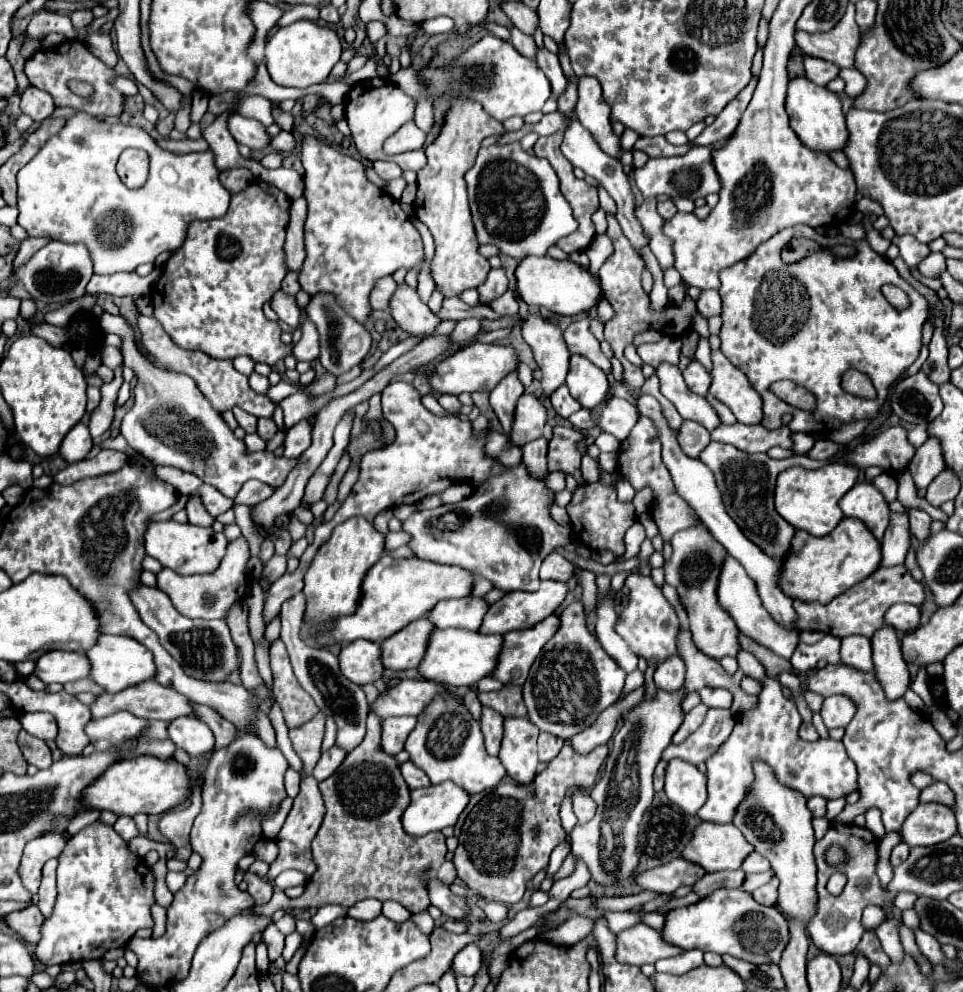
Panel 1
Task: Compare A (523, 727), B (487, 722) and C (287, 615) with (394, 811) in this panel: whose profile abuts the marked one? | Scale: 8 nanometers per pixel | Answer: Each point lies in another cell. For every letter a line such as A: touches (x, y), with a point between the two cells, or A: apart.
A: apart
B: apart
C: touches (364, 734)

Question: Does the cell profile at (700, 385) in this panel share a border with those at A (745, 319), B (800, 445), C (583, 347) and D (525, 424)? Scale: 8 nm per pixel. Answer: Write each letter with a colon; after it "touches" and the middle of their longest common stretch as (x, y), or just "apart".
A: apart
B: apart
C: apart
D: apart

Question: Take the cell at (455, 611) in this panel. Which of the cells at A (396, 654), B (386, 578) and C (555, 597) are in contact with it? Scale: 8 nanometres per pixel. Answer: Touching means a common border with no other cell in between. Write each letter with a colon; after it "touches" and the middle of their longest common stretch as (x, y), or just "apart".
A: touches (430, 622)
B: touches (443, 599)
C: touches (483, 617)

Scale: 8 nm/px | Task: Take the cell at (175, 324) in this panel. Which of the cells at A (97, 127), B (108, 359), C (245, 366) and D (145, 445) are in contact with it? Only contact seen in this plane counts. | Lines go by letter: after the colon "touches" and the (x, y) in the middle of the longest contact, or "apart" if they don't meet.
A: touches (201, 221)
B: apart
C: touches (245, 356)
D: apart

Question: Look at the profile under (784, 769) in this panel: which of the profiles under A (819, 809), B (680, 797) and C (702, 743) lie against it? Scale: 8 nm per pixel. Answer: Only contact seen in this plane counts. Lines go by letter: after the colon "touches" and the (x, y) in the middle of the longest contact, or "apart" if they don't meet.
A: touches (819, 796)
B: touches (707, 794)
C: touches (724, 740)

